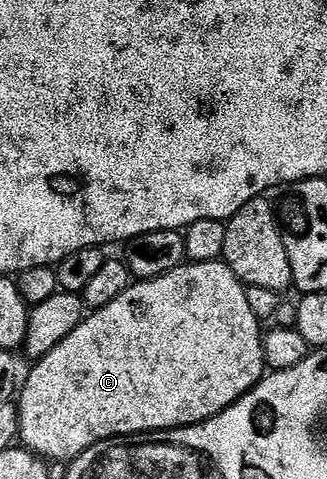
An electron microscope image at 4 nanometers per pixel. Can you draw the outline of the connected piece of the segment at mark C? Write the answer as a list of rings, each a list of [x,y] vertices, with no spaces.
[[[222,260],[200,262],[199,264],[187,262],[160,278],[138,280],[131,284],[128,290],[124,290],[124,294],[120,294],[120,298],[116,298],[116,302],[108,302],[108,306],[93,309],[80,322],[80,326],[76,326],[76,330],[72,330],[72,334],[68,334],[68,338],[64,338],[64,342],[60,342],[60,346],[53,348],[47,356],[41,357],[35,363],[38,365],[31,370],[27,380],[25,377],[20,388],[20,395],[16,400],[20,418],[18,435],[21,443],[35,455],[43,457],[47,461],[72,462],[92,446],[105,440],[112,440],[116,436],[137,436],[171,428],[186,428],[189,424],[202,424],[223,412],[228,406],[232,406],[244,394],[251,392],[268,372],[262,345],[264,324],[263,321],[256,318],[256,314],[252,314],[252,306],[248,304],[246,289],[246,285],[236,278],[234,271]]]

